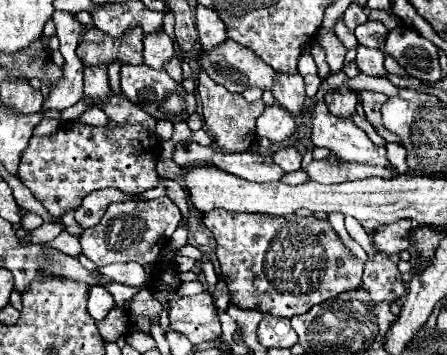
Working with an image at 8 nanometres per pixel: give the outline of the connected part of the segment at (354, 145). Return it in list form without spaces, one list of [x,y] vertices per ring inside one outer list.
[[[315,102],[311,142],[315,146],[323,146],[331,150],[343,162],[371,164],[371,166],[395,170],[387,160],[385,148],[375,146],[369,140],[369,136],[361,128],[357,128],[351,120],[343,120],[327,112],[325,102]]]

